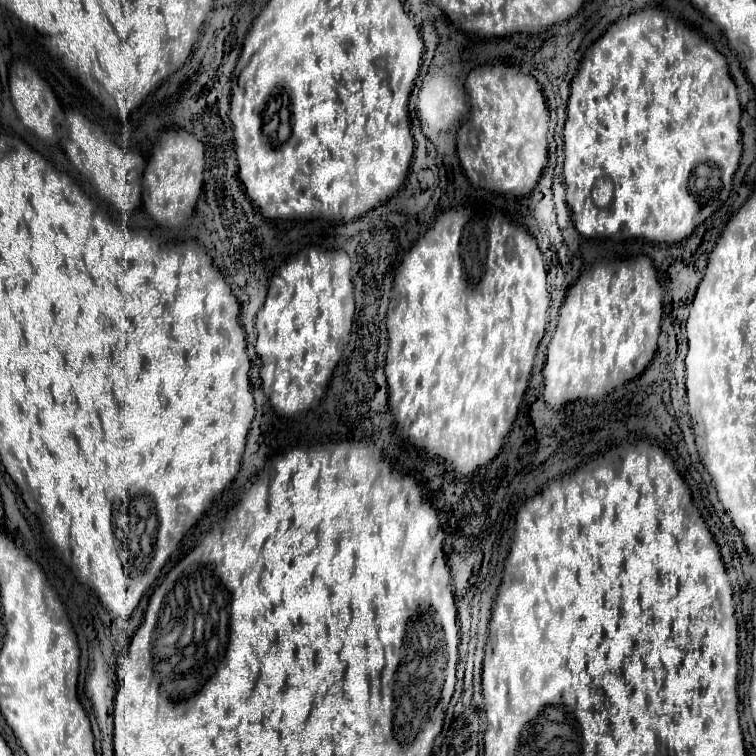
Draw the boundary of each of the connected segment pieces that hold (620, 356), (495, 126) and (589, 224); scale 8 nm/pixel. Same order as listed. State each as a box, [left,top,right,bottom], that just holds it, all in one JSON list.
[[543,256,663,410],[457,62,549,198],[563,8,741,244]]

